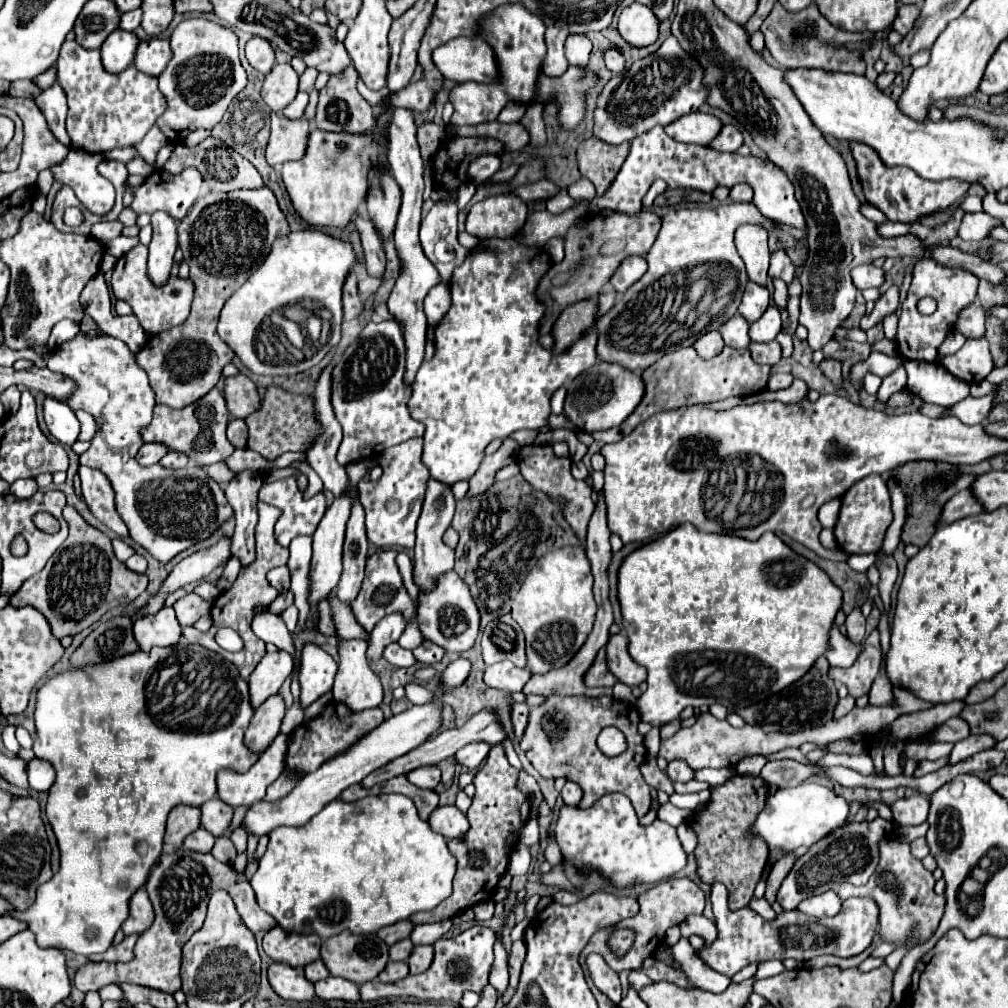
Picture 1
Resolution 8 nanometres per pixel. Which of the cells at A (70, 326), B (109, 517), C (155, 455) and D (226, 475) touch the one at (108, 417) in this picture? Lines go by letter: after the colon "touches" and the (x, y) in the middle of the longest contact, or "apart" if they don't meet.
A: touches (69, 339)
B: touches (114, 494)
C: touches (141, 463)
D: touches (213, 479)

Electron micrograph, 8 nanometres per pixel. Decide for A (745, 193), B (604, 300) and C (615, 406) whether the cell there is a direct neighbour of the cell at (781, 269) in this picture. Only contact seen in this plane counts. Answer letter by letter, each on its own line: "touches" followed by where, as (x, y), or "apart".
A: apart
B: apart
C: apart

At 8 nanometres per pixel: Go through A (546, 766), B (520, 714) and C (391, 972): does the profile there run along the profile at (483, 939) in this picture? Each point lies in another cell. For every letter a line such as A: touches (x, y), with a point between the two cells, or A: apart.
A: apart
B: apart
C: touches (393, 981)

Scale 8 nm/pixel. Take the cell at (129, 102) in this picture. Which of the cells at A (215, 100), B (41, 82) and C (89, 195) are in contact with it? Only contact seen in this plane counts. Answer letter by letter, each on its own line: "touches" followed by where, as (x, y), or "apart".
A: touches (164, 97)
B: touches (55, 73)
C: touches (88, 151)

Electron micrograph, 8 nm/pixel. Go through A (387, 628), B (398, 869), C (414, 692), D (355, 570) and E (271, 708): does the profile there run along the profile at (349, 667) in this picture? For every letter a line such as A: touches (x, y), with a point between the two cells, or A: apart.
A: touches (366, 650)
B: apart
C: apart
D: apart
E: apart

